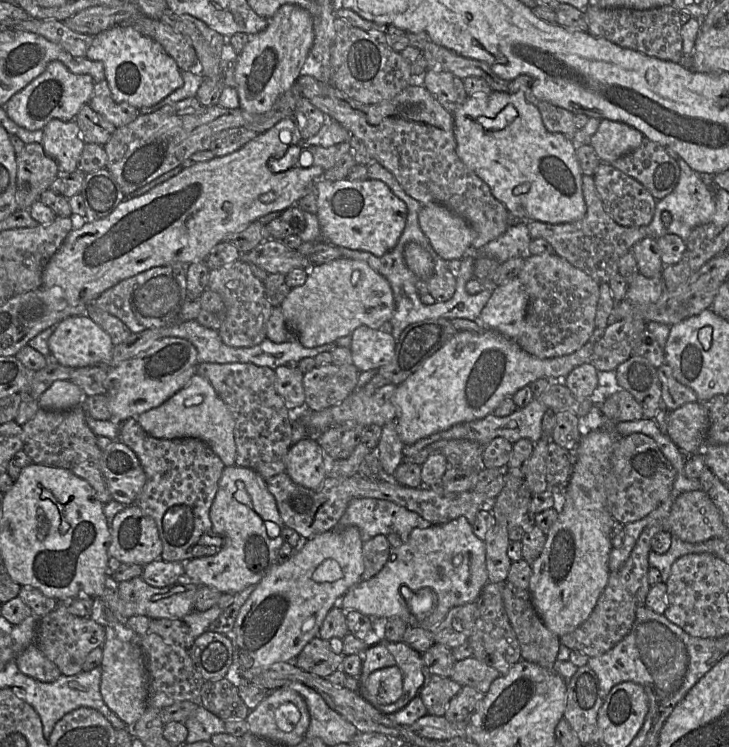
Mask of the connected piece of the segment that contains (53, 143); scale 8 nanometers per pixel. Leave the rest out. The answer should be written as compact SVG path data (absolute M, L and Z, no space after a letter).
M52 119L43 128L43 132L43 148L56 161L59 172L75 171L85 145L76 121Z

